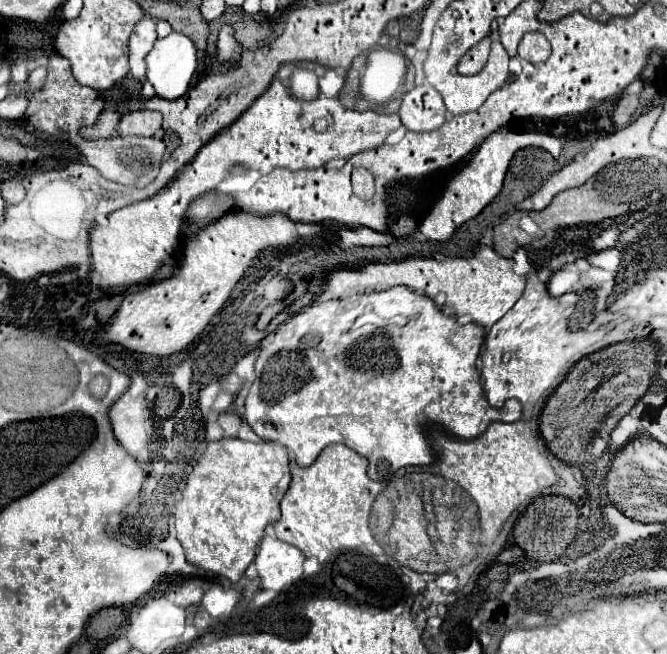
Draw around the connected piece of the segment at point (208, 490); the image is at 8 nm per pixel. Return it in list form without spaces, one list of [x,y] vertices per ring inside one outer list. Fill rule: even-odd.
[[[221,439],[209,443],[187,479],[187,487],[175,509],[177,539],[191,565],[239,581],[255,559],[255,549],[265,527],[279,519],[279,501],[291,481],[287,449],[279,443],[249,443]]]

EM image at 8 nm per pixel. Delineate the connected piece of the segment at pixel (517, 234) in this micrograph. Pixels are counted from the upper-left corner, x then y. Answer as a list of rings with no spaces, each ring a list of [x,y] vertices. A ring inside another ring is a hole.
[[[517,211],[515,215],[511,215],[505,223],[499,225],[497,233],[495,233],[495,239],[493,239],[493,249],[503,255],[503,257],[511,257],[517,247],[523,247],[527,245],[527,233],[523,233],[523,229],[519,227],[519,219],[523,217],[525,213]]]

